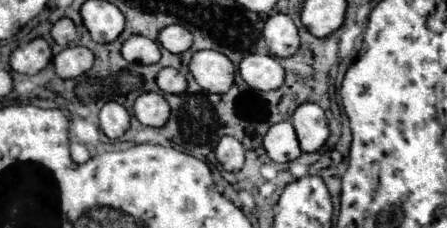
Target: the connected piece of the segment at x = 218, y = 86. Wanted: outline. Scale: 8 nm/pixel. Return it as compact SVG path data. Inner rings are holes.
M198 51L192 55L190 73L198 85L210 93L226 93L234 83L232 61L218 51Z

